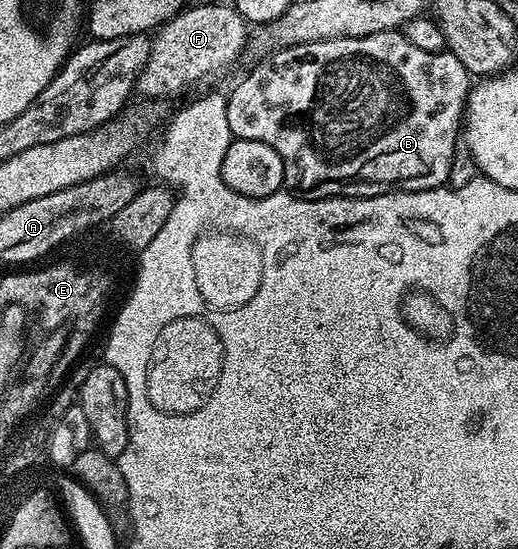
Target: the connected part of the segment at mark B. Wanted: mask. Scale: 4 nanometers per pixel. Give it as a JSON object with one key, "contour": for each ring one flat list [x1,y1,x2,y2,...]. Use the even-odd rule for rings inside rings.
{"contour":[[398,30,382,31,366,35,363,39,318,39,312,43,298,43,292,47,281,47,270,52,264,63,259,63,227,95,227,116,229,129,236,139,265,141,269,149,277,149,283,166,283,187,292,193,302,193,308,199,364,199,383,195,404,185,408,191,428,191,442,187,450,177,450,166,457,156,455,146,461,143,461,128,465,123,467,94,473,86,472,76,468,75,465,65,457,61,451,52,444,49,437,53,425,53,409,41]]}

